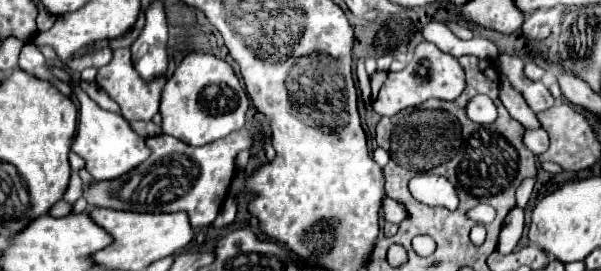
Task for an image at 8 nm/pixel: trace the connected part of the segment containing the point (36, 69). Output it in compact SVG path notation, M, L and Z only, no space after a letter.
M28 43L22 47L18 65L23 71L51 82L64 95L71 94L70 86L56 79L47 69L45 57L34 44Z

